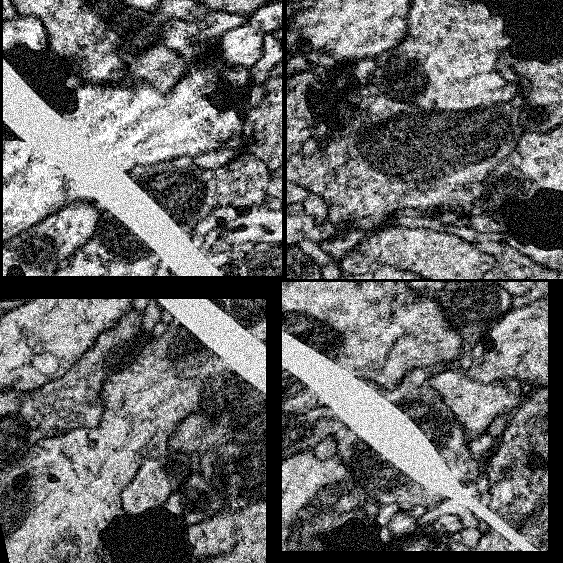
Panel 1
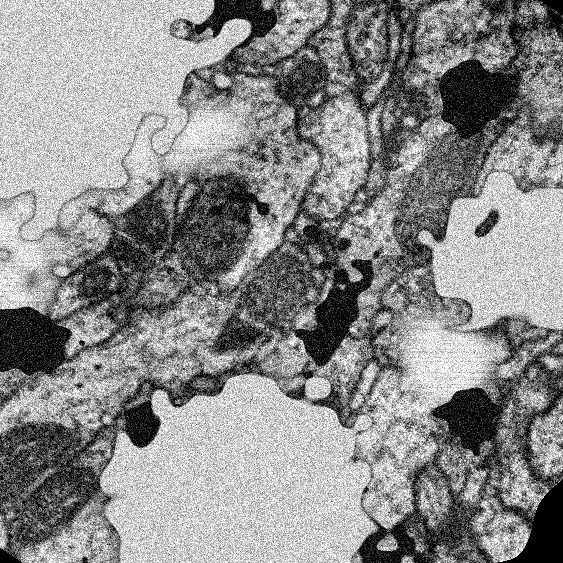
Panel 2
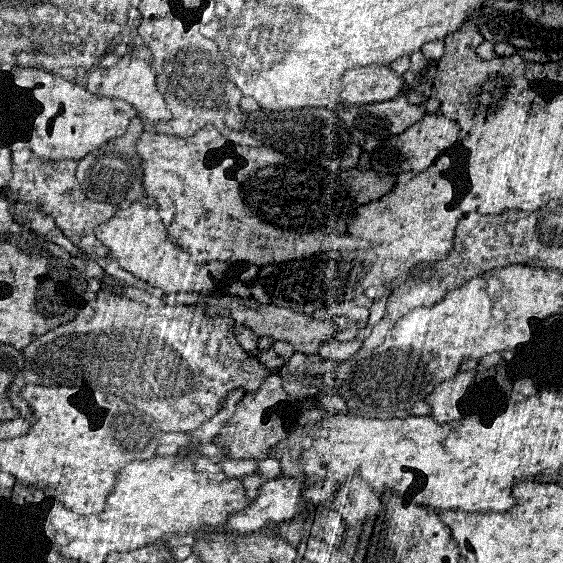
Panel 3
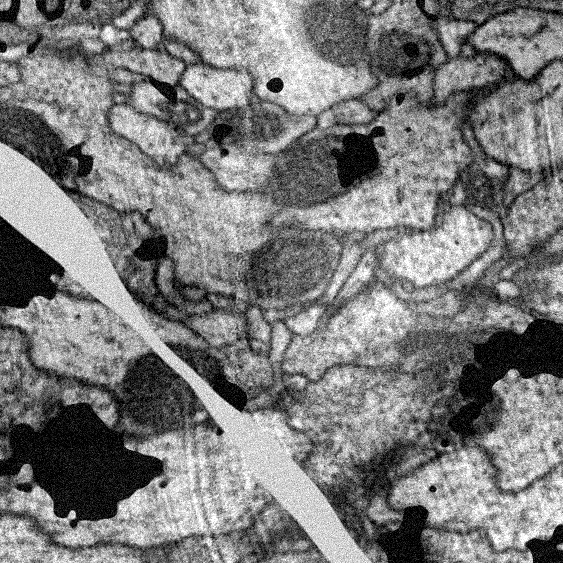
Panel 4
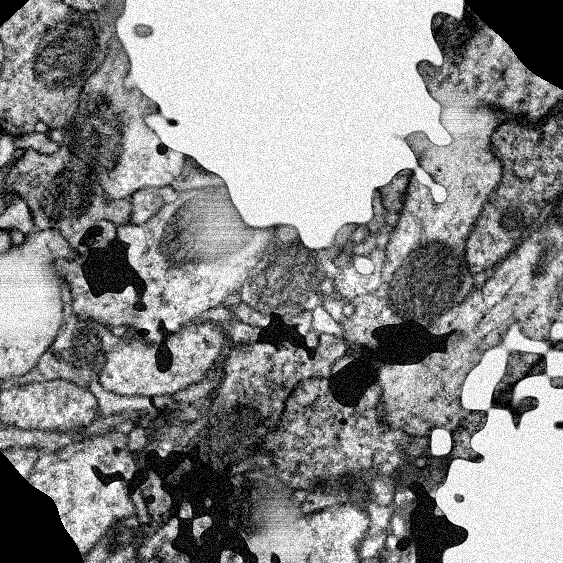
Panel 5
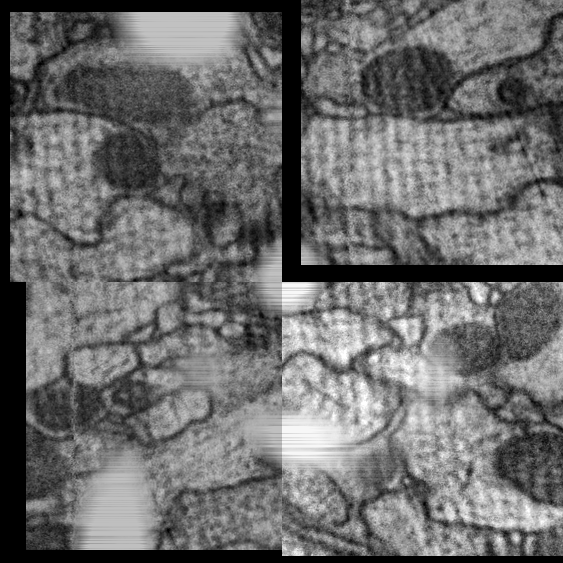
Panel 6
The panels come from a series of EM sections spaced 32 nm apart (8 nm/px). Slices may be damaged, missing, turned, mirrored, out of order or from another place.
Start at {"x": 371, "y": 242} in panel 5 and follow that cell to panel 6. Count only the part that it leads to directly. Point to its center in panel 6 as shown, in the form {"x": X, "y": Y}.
{"x": 379, "y": 17}

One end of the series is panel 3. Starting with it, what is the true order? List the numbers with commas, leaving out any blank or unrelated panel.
3, 1, 2, 6, 5, 4

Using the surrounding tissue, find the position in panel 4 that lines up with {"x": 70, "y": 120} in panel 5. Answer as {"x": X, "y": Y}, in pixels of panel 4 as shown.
{"x": 345, "y": 2}

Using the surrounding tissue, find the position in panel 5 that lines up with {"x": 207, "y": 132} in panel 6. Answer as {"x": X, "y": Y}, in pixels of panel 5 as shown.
{"x": 300, "y": 427}

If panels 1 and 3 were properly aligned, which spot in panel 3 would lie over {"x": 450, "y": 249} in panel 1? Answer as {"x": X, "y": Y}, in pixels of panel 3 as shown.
{"x": 128, "y": 255}

